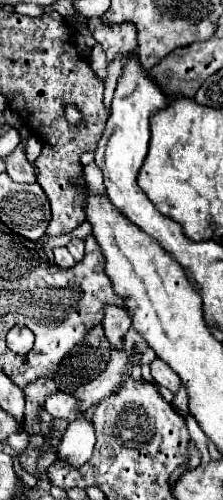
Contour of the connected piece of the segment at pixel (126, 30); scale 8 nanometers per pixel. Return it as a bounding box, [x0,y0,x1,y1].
[87,17,137,63]

